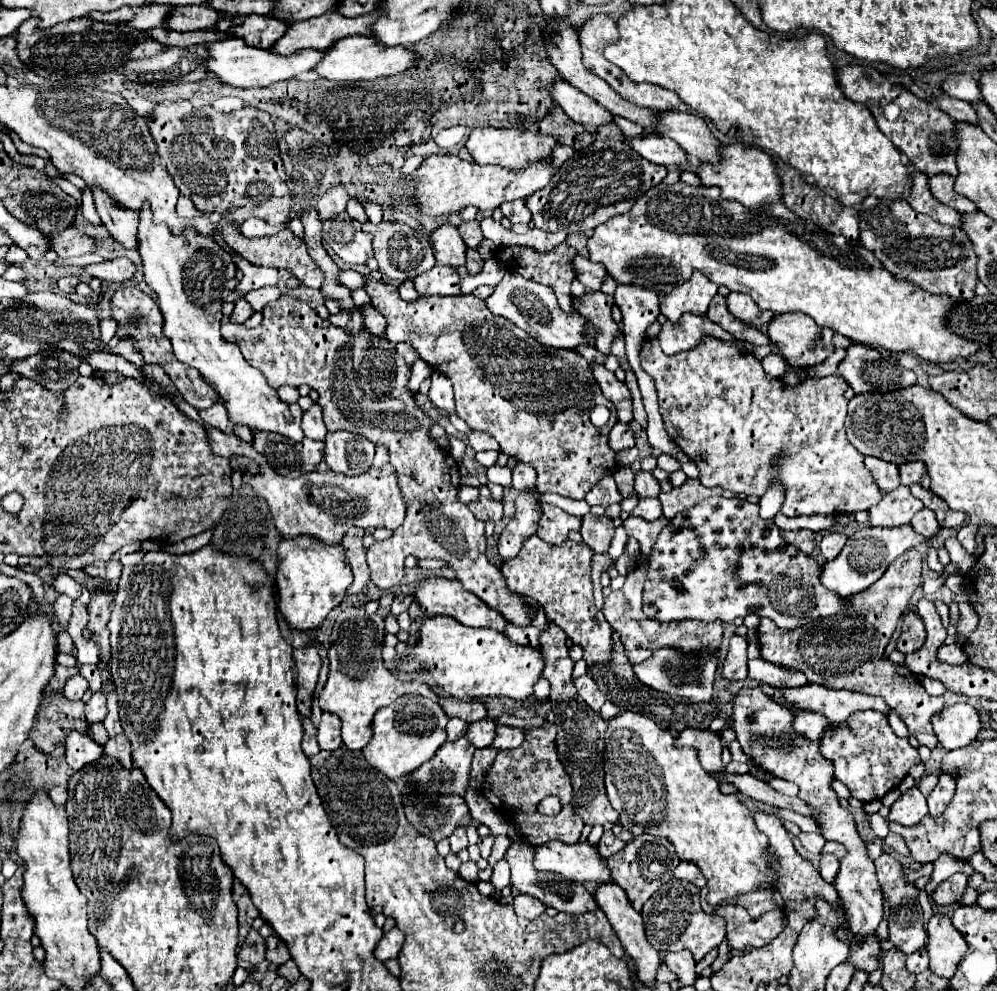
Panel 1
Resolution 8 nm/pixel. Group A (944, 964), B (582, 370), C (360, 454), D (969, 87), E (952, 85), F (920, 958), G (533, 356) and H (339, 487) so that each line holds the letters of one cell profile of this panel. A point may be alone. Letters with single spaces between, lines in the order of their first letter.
A
B G
C
D E
F
H

